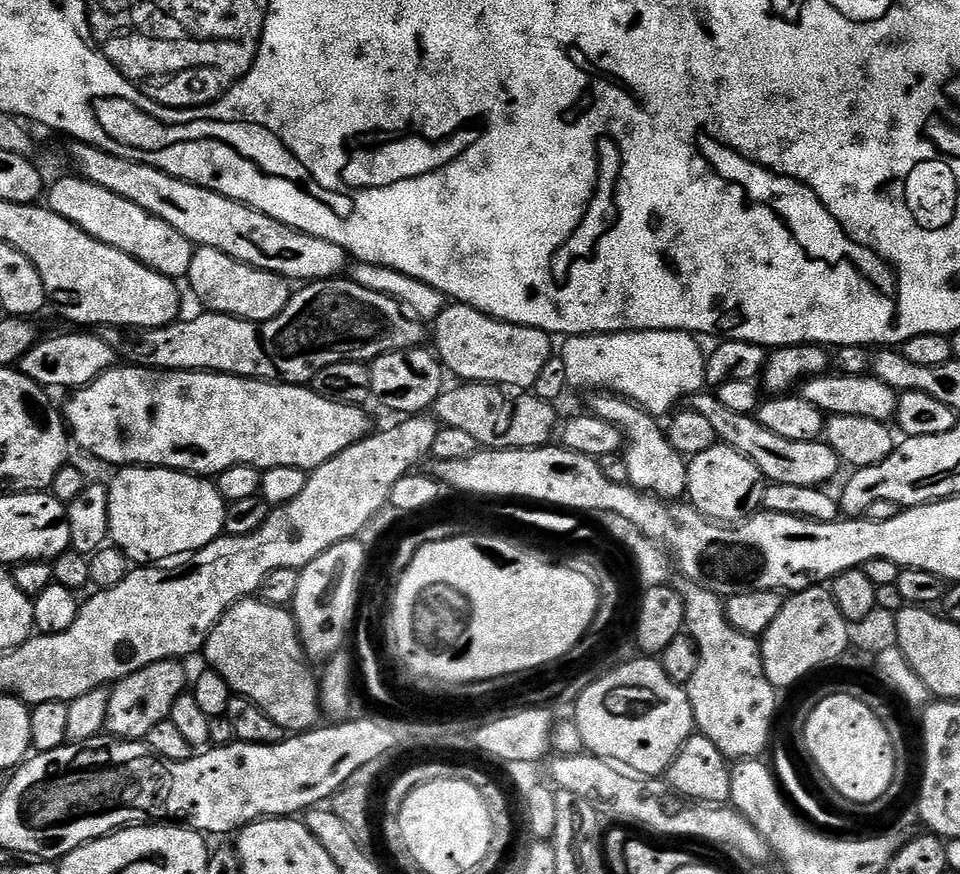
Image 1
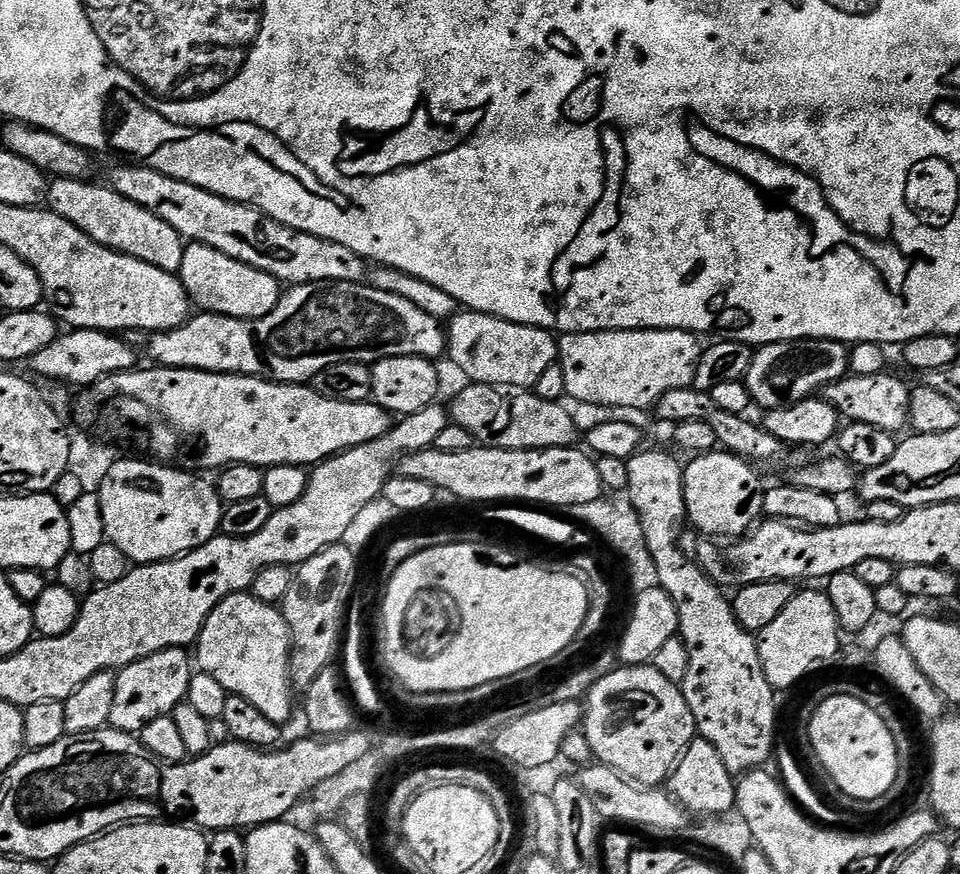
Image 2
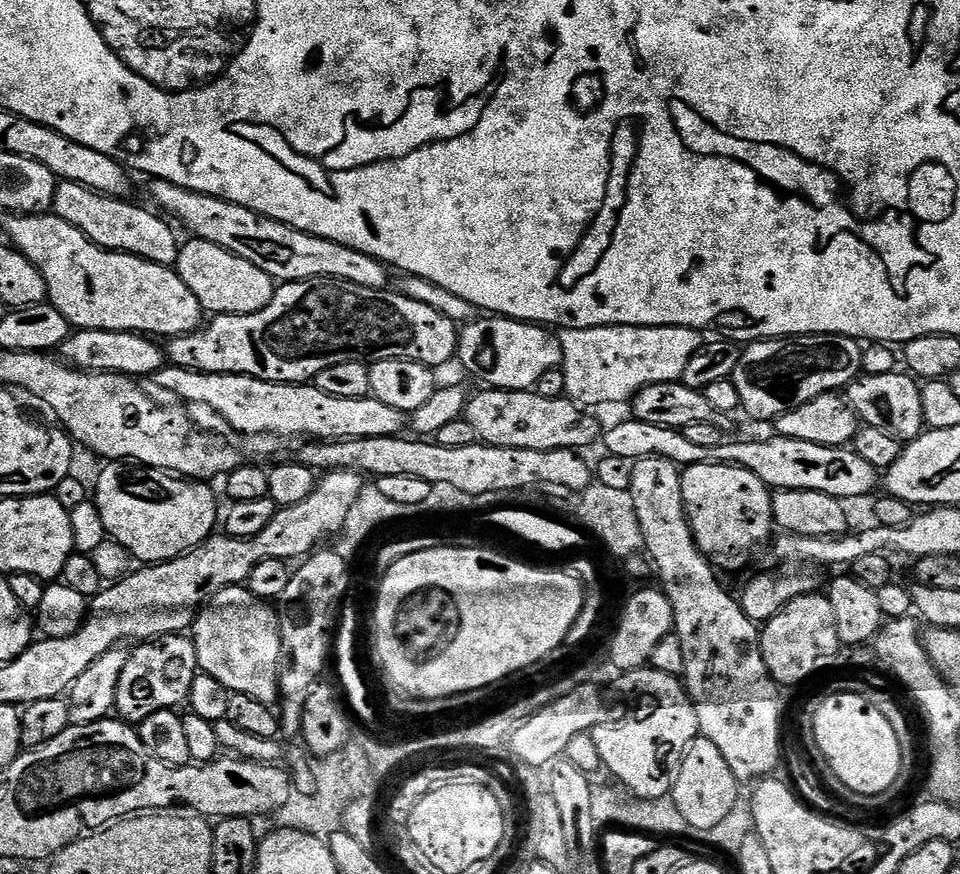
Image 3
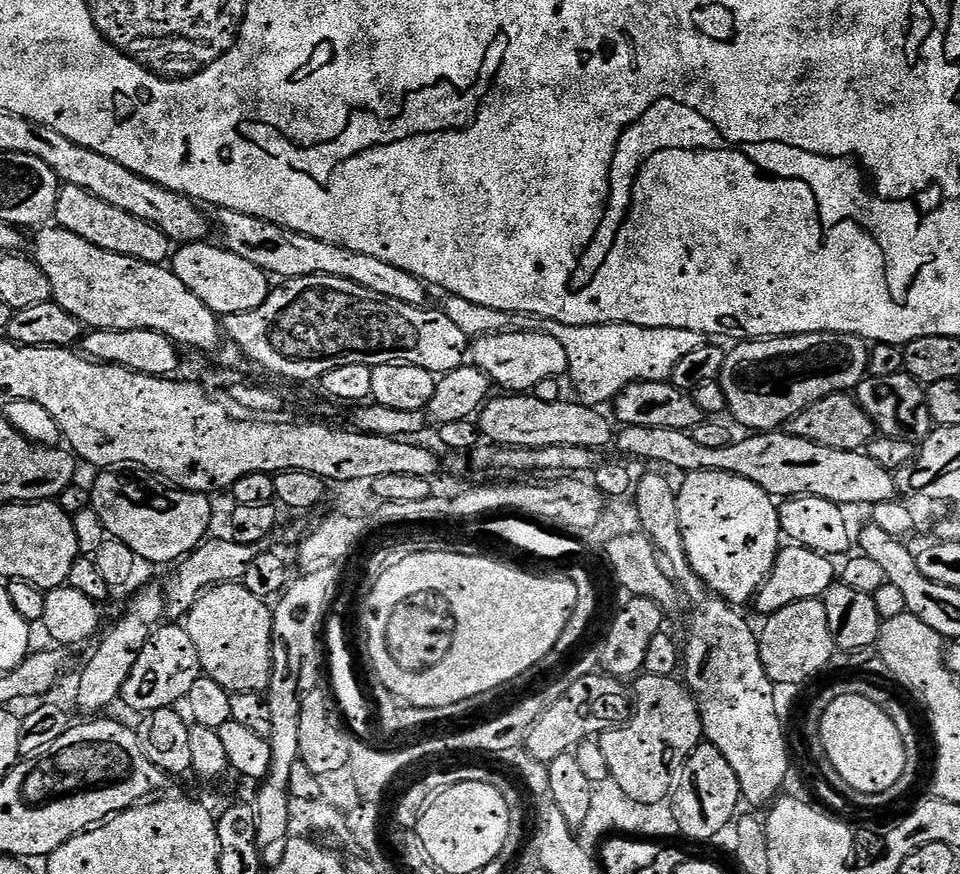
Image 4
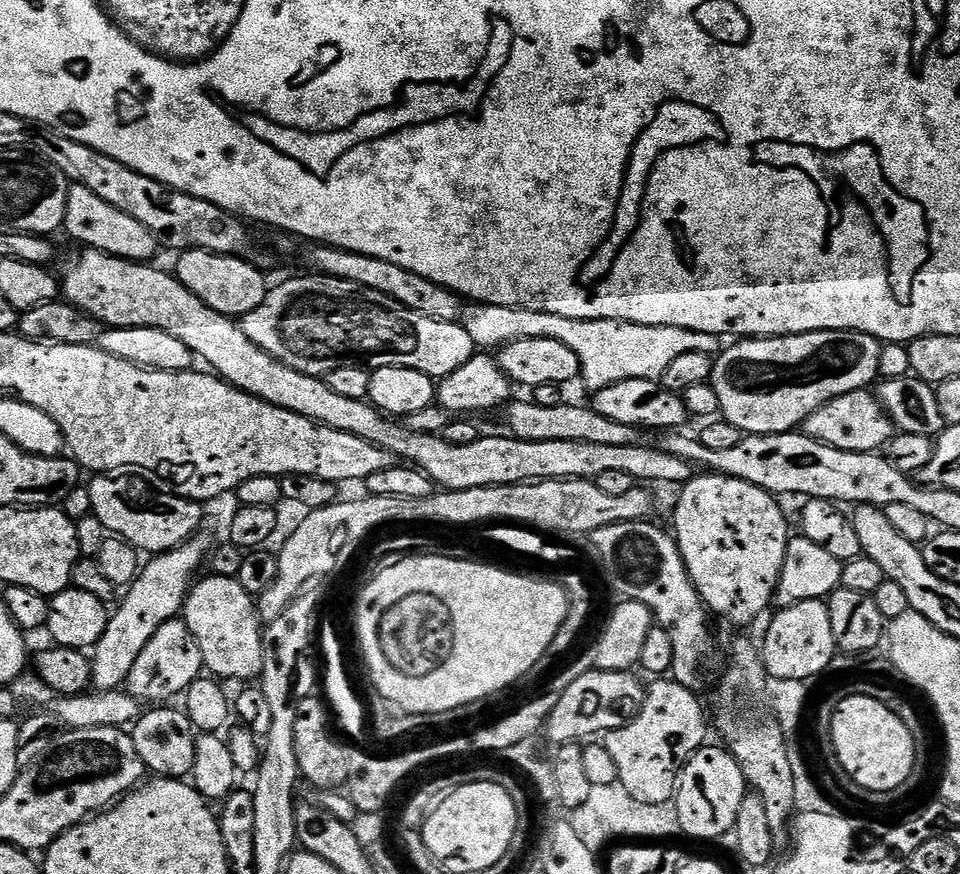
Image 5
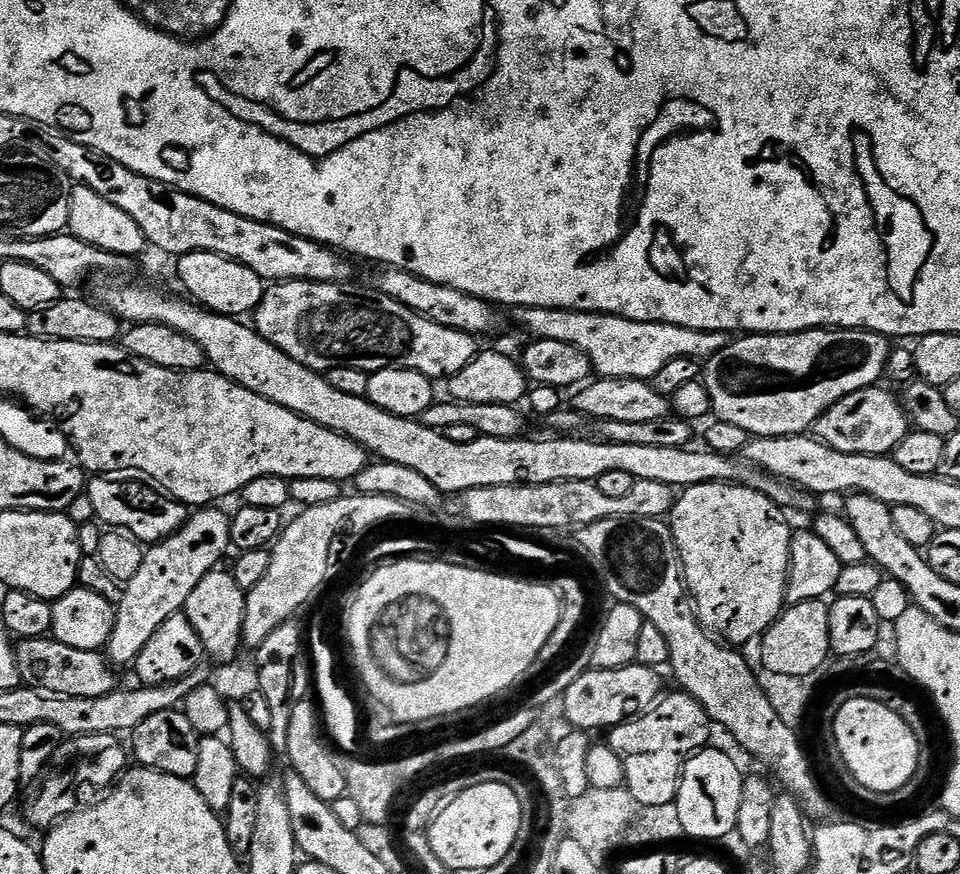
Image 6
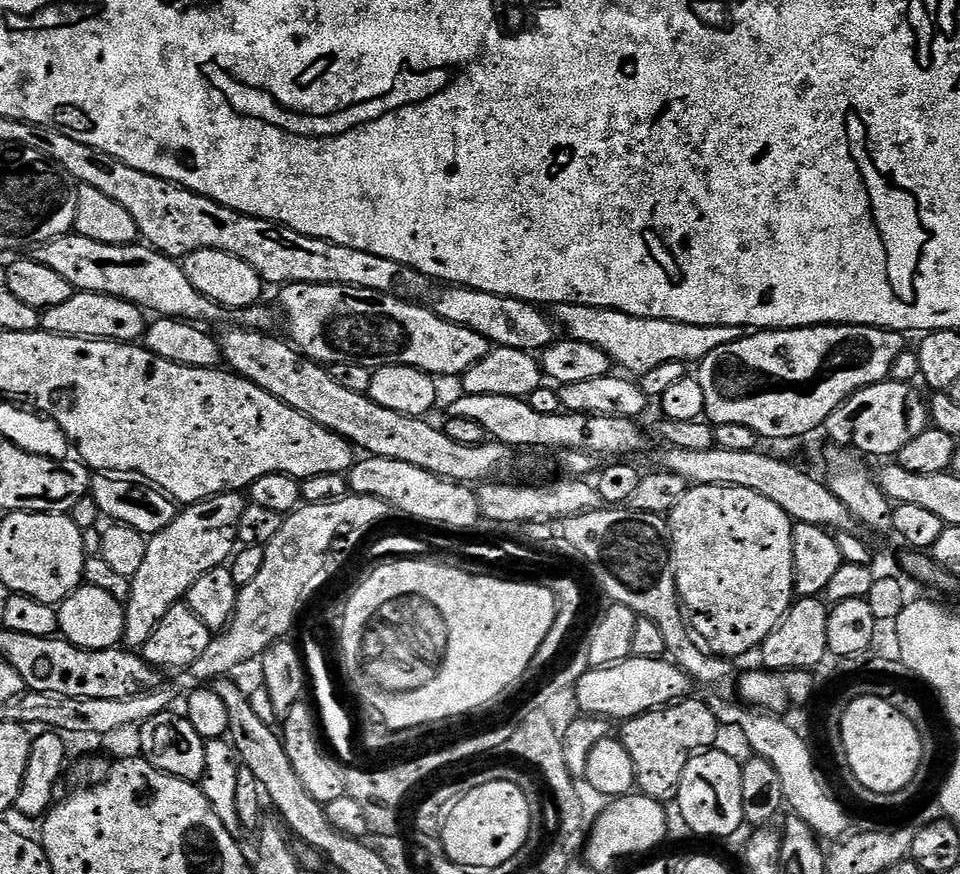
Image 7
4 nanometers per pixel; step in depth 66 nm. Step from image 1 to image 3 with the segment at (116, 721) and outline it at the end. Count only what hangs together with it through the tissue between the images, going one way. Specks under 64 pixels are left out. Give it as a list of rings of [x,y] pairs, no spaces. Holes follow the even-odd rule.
[[[188,634],[162,636],[159,640],[141,643],[137,648],[140,649],[129,655],[122,682],[118,682],[115,711],[125,722],[145,720],[158,710],[179,709],[179,704],[183,705],[188,699],[200,666],[196,644]]]

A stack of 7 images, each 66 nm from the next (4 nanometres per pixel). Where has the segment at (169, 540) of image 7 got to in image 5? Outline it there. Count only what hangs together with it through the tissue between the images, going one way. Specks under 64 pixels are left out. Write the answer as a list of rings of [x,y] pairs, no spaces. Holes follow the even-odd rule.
[[[201,530],[196,535],[191,536],[185,544],[180,544],[176,548],[171,548],[168,552],[161,552],[153,555],[152,560],[143,565],[139,576],[133,584],[128,585],[123,593],[122,599],[119,601],[120,609],[115,609],[114,614],[109,615],[108,625],[106,626],[106,634],[102,634],[102,638],[97,642],[94,651],[91,653],[92,681],[91,687],[98,692],[114,692],[123,689],[128,683],[128,675],[130,670],[134,670],[134,662],[138,662],[138,654],[142,654],[146,642],[150,642],[150,638],[154,638],[154,634],[158,634],[160,627],[167,620],[175,620],[184,611],[184,599],[188,597],[188,590],[192,587],[197,579],[200,567],[205,567],[206,561],[209,559],[210,553],[213,551],[214,543],[206,534],[207,531]]]

